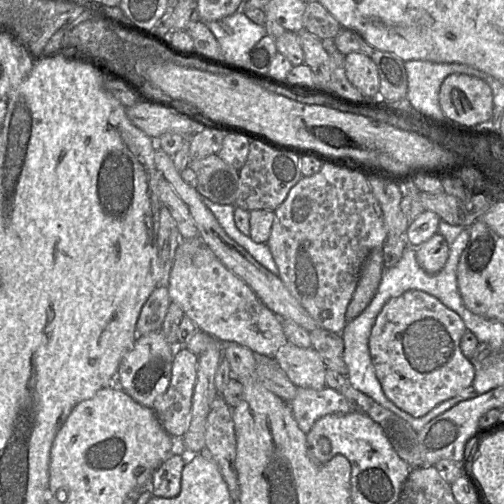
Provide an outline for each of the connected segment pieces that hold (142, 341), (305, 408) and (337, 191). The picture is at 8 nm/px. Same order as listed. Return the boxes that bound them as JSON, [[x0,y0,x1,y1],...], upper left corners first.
[[114,330,176,408],[287,386,351,434],[267,165,387,333]]

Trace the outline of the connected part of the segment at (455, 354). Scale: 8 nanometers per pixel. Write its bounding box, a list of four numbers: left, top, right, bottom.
[369,290,475,417]

